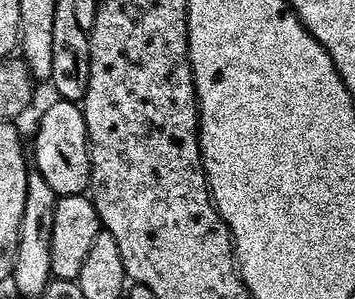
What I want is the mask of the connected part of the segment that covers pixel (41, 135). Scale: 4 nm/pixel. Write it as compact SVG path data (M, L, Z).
M59 100L52 104L52 108L48 108L48 112L44 112L38 119L38 131L34 134L34 158L32 154L32 164L37 169L44 180L48 180L48 188L52 188L52 192L56 196L63 194L86 194L90 184L90 141L86 138L86 125L84 124L84 116L82 115L82 107L79 103Z

